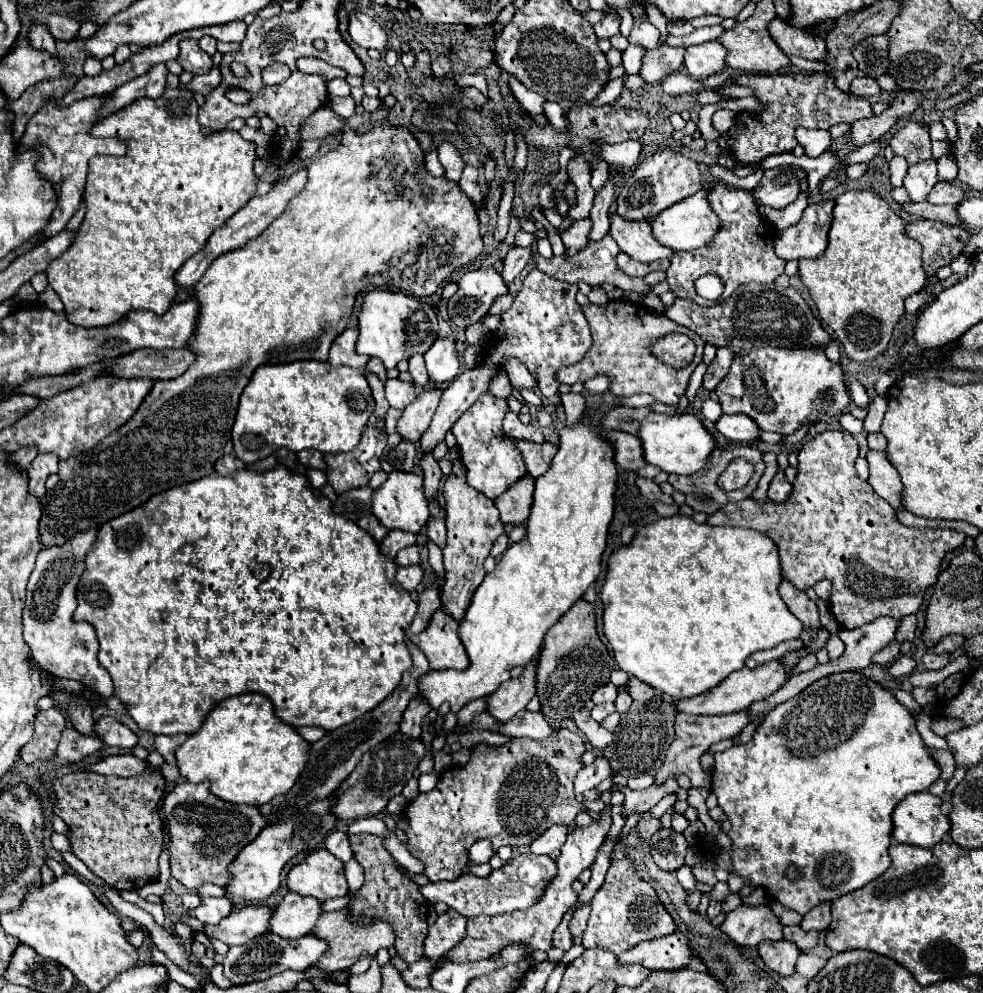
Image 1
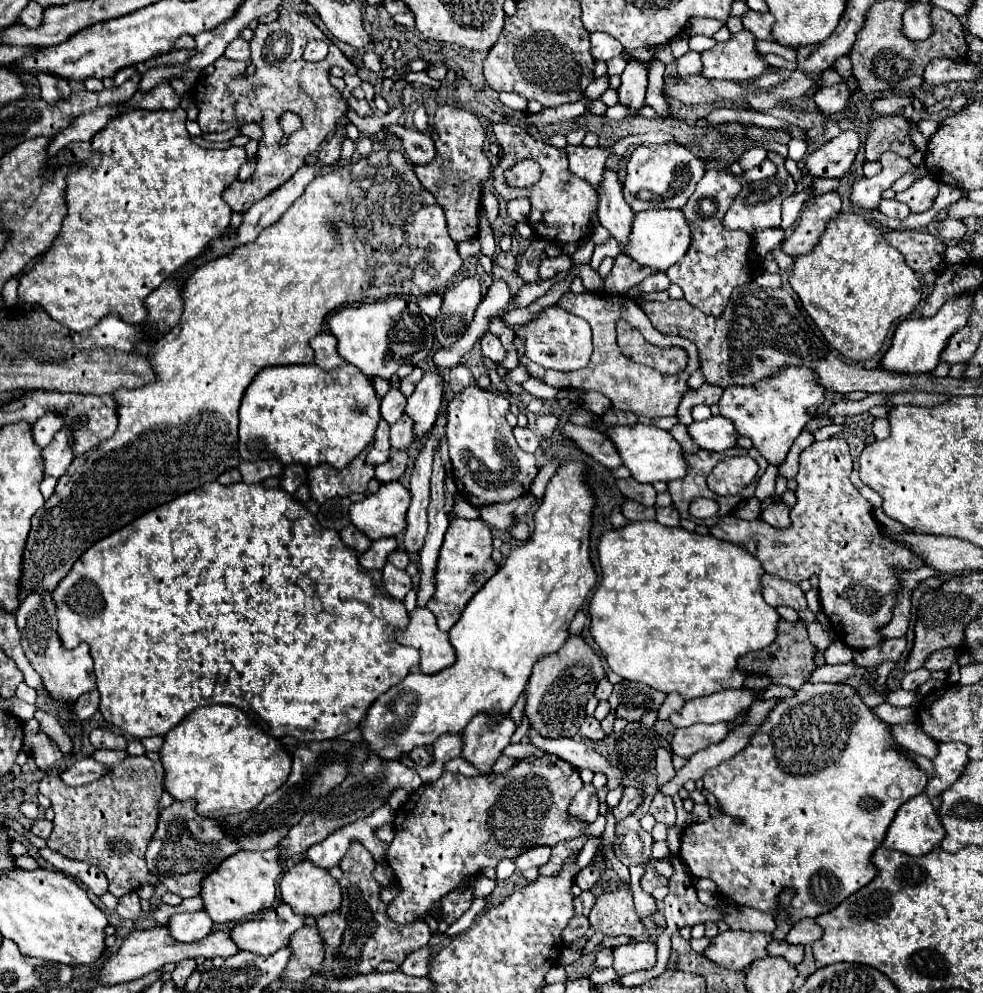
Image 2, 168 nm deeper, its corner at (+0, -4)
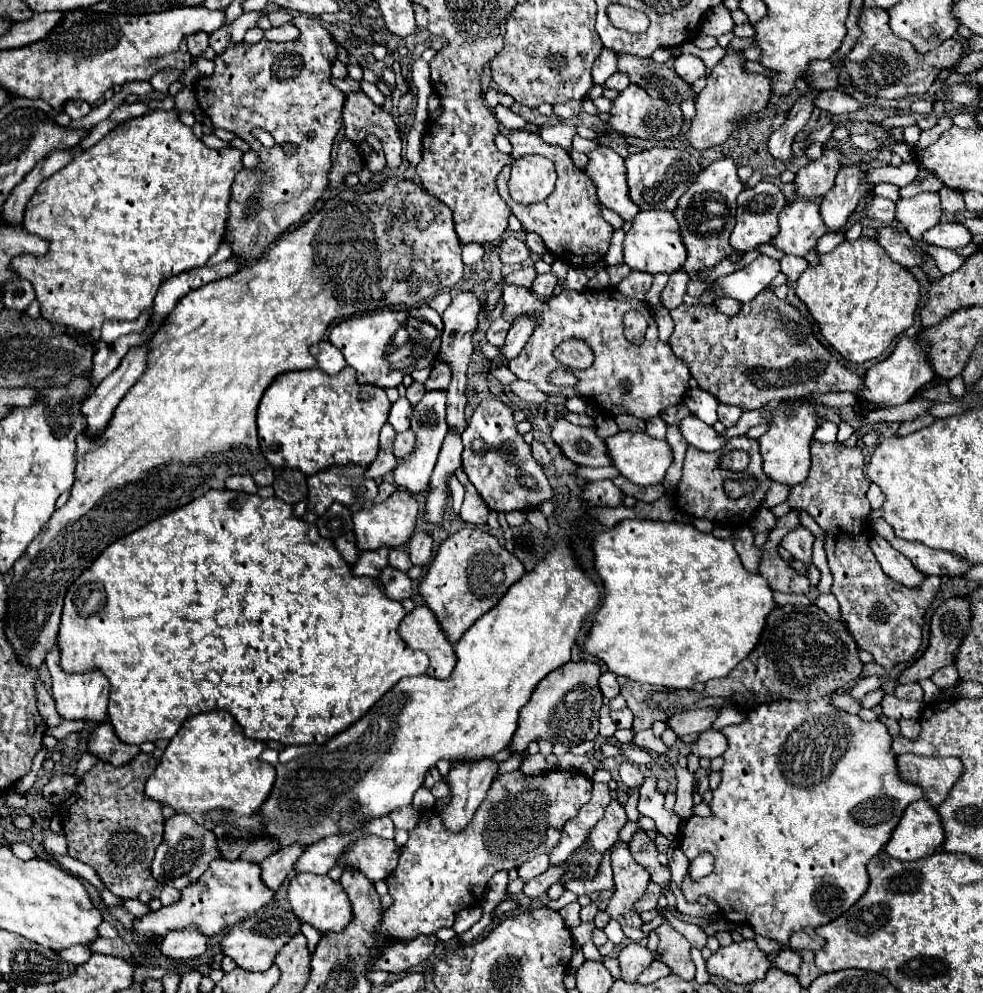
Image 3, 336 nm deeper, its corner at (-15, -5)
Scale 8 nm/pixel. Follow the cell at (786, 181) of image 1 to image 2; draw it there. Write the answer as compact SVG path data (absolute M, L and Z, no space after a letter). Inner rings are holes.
M768 151L768 159L772 159L778 165L778 173L770 179L762 179L762 181L750 181L744 183L740 193L736 195L736 199L732 201L730 209L724 215L724 227L730 231L746 231L750 237L756 237L758 231L768 229L768 227L778 227L782 223L780 217L780 209L782 209L782 201L790 195L794 195L796 191L796 183L792 179L792 175L784 169L784 159L772 151Z

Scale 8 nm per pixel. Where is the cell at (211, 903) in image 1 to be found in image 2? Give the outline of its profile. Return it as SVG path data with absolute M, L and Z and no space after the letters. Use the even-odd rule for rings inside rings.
M204 911L178 913L170 919L166 929L174 941L194 943L194 941L200 941L202 937L206 937L210 933L212 921L208 919L208 915L204 915Z

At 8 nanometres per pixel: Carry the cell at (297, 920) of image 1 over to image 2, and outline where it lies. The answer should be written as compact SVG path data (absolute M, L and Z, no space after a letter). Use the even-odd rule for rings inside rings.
M280 903L264 913L258 913L254 917L248 917L248 919L242 919L238 921L232 929L230 929L230 939L234 941L234 945L240 949L240 951L252 951L256 955L272 955L274 951L282 949L288 945L288 939L290 935L300 929L304 925L304 917L302 915L294 915L292 909L286 905L286 903Z

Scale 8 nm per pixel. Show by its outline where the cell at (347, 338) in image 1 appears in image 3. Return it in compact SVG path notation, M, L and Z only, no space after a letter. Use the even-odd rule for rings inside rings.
M323 340L323 342L315 344L311 348L311 352L317 358L317 368L321 368L323 372L327 372L331 376L341 372L343 366L347 366L347 362L343 360L343 354L339 352L339 348L335 348L329 340Z

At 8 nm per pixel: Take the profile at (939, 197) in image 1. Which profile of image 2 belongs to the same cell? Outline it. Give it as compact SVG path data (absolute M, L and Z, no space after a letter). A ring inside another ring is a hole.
M926 175L924 179L910 185L906 191L896 193L894 199L900 203L906 203L910 207L910 213L922 213L932 207L932 201L936 199L936 195L938 195L938 181Z

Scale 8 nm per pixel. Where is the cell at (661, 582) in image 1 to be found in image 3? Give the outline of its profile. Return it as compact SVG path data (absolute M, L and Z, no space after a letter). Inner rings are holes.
M623 520L613 530L601 532L593 542L593 550L595 550L595 568L603 580L605 596L603 596L603 604L597 612L597 620L591 626L589 638L585 640L585 650L589 654L597 656L599 660L603 660L607 664L607 668L611 672L615 672L617 676L627 676L629 680L637 680L643 684L655 684L655 686L667 686L667 688L693 688L699 682L705 684L707 680L727 676L739 664L739 660L747 658L751 654L751 650L755 648L755 644L759 644L763 624L767 622L767 616L777 606L773 600L773 590L769 588L767 580L763 580L763 576L751 574L743 568L734 548L734 541L735 534L732 534L727 540L719 540L713 534L699 532L691 524L659 522L659 520L657 522L655 520Z

